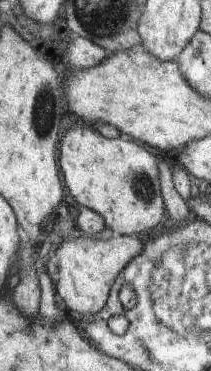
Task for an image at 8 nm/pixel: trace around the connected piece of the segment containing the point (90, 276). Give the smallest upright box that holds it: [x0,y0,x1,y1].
[54,235,144,316]

